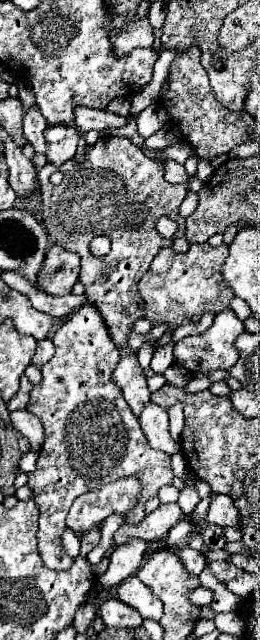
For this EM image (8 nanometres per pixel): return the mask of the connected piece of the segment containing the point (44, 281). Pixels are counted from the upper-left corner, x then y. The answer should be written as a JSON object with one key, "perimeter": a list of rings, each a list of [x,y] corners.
{"perimeter":[[[51,246],[47,252],[43,270],[39,272],[39,288],[53,296],[71,292],[71,286],[79,278],[79,256],[63,246]]]}

